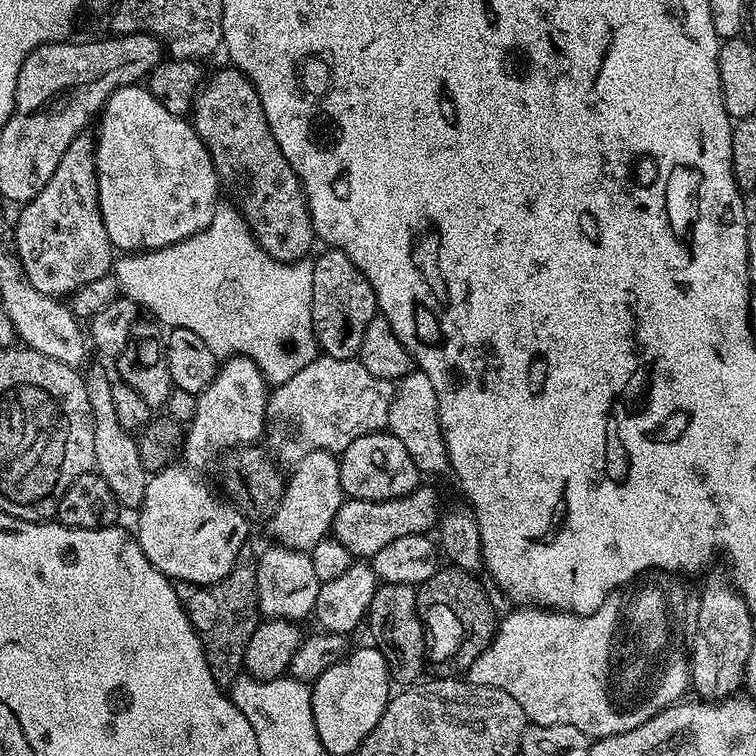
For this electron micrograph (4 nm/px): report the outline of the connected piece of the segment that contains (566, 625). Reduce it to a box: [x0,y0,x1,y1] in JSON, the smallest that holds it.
[466,606,685,741]

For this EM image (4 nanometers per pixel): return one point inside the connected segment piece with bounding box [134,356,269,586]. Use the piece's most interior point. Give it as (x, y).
(186, 532)

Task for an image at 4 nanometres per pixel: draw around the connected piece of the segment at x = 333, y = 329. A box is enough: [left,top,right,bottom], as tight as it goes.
[312,250,378,360]

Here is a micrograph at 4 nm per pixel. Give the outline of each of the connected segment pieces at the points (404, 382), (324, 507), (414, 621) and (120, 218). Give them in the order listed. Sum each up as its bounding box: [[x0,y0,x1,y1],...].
[[387,370,449,474],[266,452,345,552],[366,583,425,686],[95,84,222,254]]

